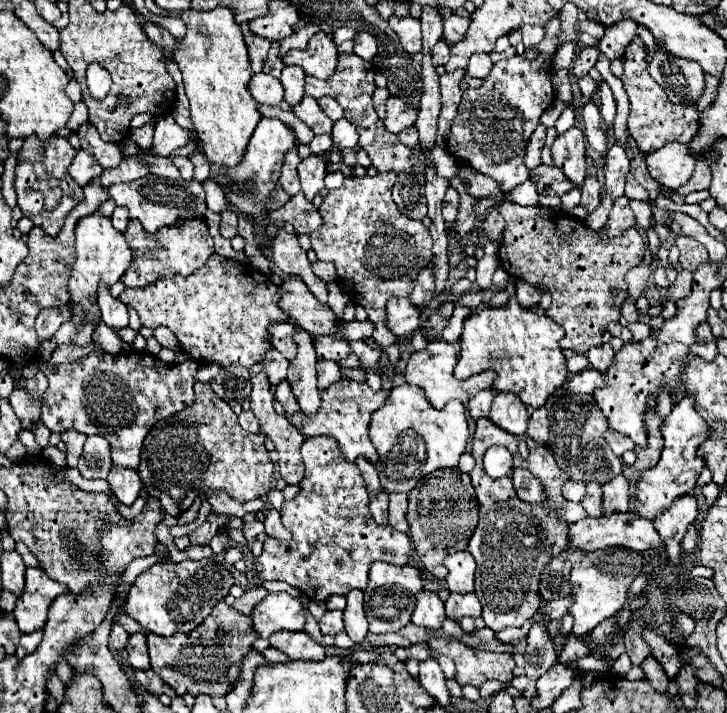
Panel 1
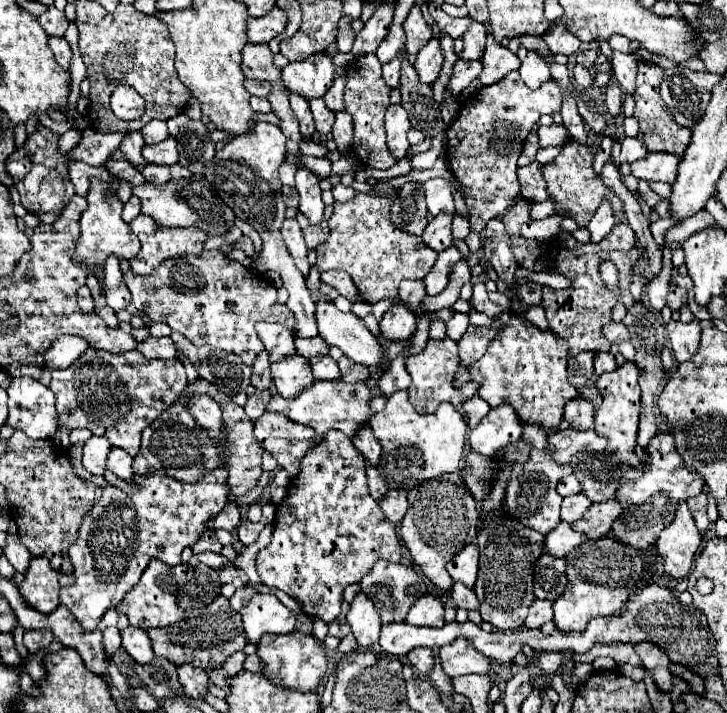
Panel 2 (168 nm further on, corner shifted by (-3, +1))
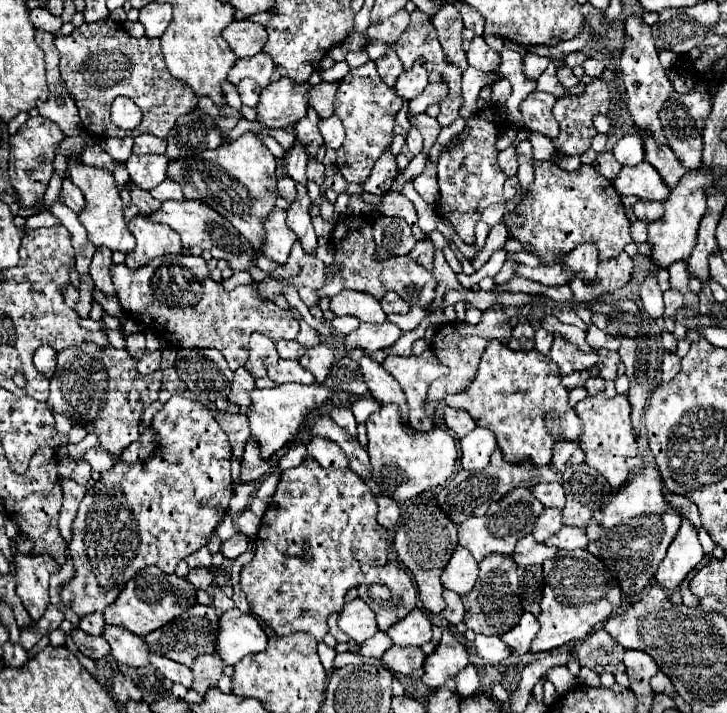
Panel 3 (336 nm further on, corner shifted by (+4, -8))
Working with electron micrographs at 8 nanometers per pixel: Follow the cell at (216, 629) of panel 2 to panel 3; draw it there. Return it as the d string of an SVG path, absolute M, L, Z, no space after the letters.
M196 604L196 606L188 608L186 612L182 612L180 616L176 616L172 622L168 622L168 626L162 626L160 630L154 630L154 632L146 634L144 640L146 640L146 644L148 644L148 648L152 652L164 654L166 658L172 658L174 662L180 662L184 666L192 666L198 652L210 652L210 654L214 654L216 626L218 626L216 610L212 606Z

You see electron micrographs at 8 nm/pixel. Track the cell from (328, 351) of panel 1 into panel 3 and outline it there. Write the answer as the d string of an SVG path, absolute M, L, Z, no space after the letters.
M276 340L276 350L286 360L298 360L304 354L304 348L296 340Z

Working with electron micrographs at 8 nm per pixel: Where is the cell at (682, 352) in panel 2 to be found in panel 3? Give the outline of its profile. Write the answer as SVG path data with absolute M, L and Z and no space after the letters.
M664 354L664 360L662 360L662 382L668 382L676 376L676 372L680 370L680 358L676 354Z

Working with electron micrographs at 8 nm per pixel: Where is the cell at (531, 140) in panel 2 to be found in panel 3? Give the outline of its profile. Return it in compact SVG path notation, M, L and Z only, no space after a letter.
M506 148L504 152L498 154L498 166L506 176L516 176L518 172L518 156L516 156L516 148Z

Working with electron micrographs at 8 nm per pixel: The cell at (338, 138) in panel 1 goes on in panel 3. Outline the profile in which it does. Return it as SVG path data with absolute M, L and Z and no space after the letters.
M330 116L330 118L324 118L320 120L320 134L324 138L324 144L326 148L334 148L338 150L344 142L344 126L340 122L338 116Z

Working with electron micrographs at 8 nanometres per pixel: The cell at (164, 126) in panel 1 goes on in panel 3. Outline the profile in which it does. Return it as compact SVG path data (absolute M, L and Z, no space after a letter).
M132 154L126 160L126 168L130 172L132 184L136 184L142 190L152 190L166 178L166 170L164 170L166 164L168 164L166 156L136 156L136 154Z

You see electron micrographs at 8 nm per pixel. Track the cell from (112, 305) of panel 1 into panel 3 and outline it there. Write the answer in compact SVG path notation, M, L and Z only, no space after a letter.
M106 246L96 248L96 254L90 264L90 276L96 288L100 288L106 296L114 294L114 284L110 278L110 264L112 264L112 250L108 250Z

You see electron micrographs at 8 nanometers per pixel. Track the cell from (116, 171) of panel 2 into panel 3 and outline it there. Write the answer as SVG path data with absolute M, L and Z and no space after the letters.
M128 184L126 188L128 188L128 192L132 194L132 202L138 206L140 214L144 214L144 216L148 214L148 216L150 216L150 214L154 214L156 210L160 210L162 204L160 204L158 200L154 200L148 192L138 190L138 186L130 186L130 184Z

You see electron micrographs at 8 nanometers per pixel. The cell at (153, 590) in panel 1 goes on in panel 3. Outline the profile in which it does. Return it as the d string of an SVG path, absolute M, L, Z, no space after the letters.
M146 566L132 580L126 582L114 604L104 610L104 622L112 626L122 626L138 636L146 636L148 632L168 624L172 618L176 618L176 614L184 612L188 606L194 606L194 594L196 588L186 578L166 574L158 566Z

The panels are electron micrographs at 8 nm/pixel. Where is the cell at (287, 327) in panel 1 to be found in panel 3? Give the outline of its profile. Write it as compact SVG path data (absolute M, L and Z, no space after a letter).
M252 334L252 338L250 338L250 356L248 356L248 362L244 364L244 368L254 378L264 378L266 368L270 364L276 364L278 360L280 358L278 358L274 342L270 338L262 336L262 334Z

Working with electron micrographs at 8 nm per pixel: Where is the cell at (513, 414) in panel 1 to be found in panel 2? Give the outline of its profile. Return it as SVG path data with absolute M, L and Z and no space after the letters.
M499 405L491 409L481 423L471 429L469 443L471 449L481 455L493 455L495 451L507 447L509 443L515 443L521 439L523 433L523 421L515 413L511 405Z

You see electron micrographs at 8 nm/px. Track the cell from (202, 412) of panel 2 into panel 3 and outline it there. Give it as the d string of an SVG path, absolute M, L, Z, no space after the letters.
M172 396L152 418L152 428L156 434L154 454L134 464L128 464L116 456L114 466L100 472L100 480L88 486L86 496L80 502L70 542L76 576L62 588L64 604L78 616L104 612L104 608L118 598L124 584L144 566L156 564L164 572L172 574L180 560L194 554L208 542L210 534L224 518L224 512L228 512L228 502L234 492L230 478L232 448L228 446L228 436L210 416L210 412L198 402Z

